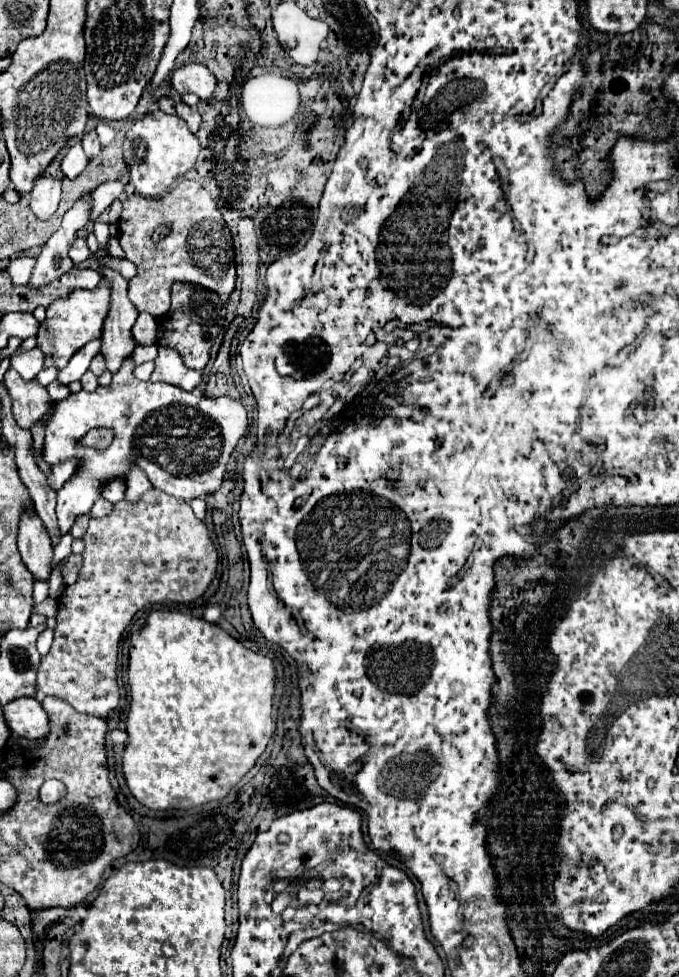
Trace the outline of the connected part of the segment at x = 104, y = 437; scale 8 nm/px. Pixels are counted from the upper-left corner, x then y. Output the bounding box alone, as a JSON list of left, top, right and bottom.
[78,427,114,451]

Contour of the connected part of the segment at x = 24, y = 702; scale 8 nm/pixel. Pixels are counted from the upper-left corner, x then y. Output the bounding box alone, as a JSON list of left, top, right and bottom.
[2,697,50,739]

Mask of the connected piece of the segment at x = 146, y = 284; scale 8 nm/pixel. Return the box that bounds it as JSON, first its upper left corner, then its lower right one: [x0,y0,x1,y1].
[120,181,236,319]

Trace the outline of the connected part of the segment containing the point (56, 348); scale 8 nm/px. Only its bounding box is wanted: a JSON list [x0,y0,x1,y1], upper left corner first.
[38,279,110,369]

